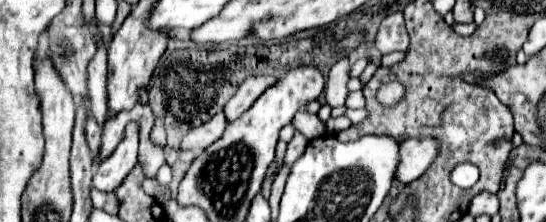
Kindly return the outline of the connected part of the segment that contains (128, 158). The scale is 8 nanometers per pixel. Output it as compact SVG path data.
M129 122L125 128L125 136L115 148L115 152L105 162L99 164L93 176L93 186L103 192L113 192L137 164L137 146L139 146L139 126L137 122Z

